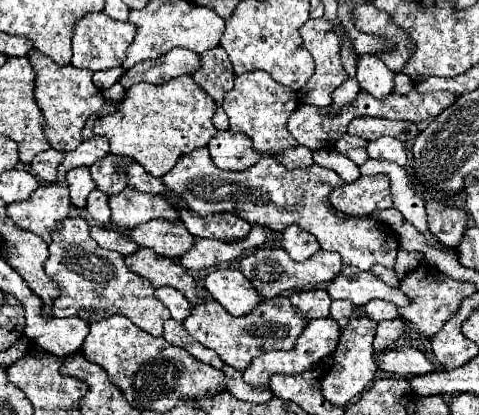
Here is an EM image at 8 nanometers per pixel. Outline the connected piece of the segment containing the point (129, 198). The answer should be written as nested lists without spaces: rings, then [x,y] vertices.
[[[126,187],[118,195],[110,195],[110,209],[112,209],[112,223],[132,229],[136,225],[144,225],[150,219],[168,219],[178,221],[178,211],[164,201],[164,197],[148,195]]]

